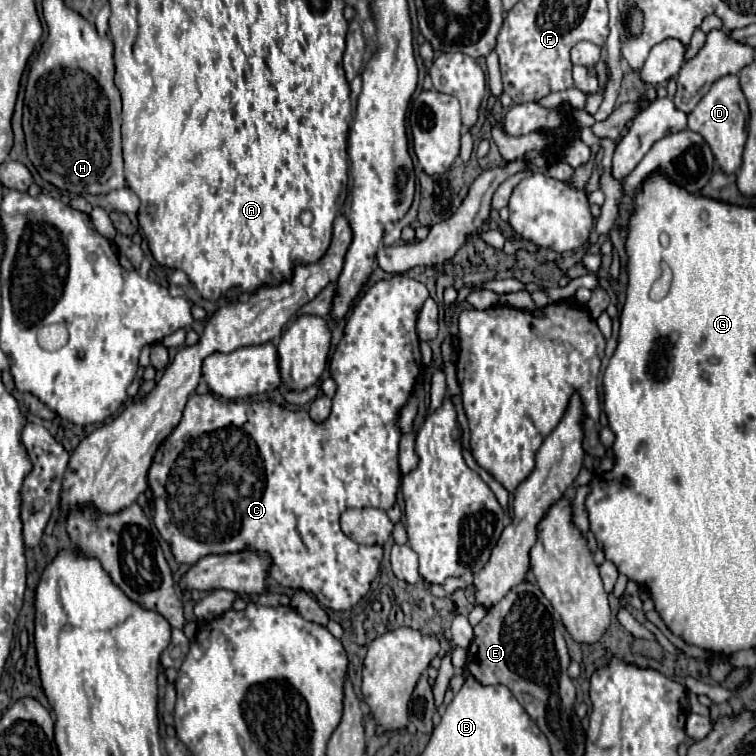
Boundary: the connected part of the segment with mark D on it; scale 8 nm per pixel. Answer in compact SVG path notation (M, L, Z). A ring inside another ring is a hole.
M725 75L717 79L707 95L699 101L699 105L689 113L689 129L707 137L707 143L711 145L715 159L719 161L721 169L725 173L735 173L741 167L741 157L743 157L743 147L747 141L747 119L749 108L745 95L739 87L739 77L737 75Z

